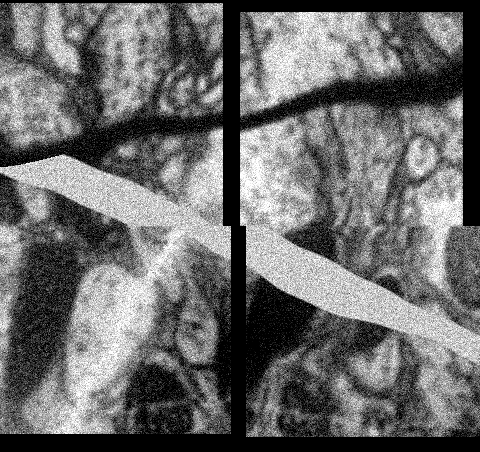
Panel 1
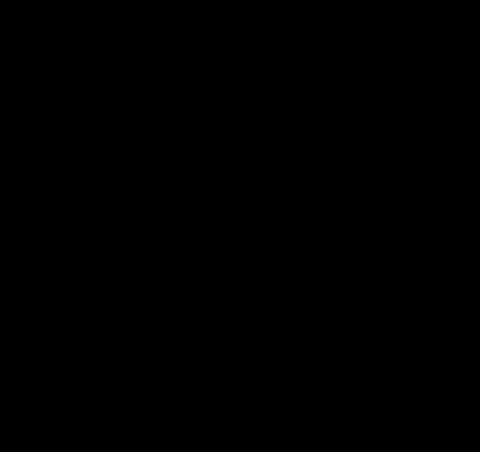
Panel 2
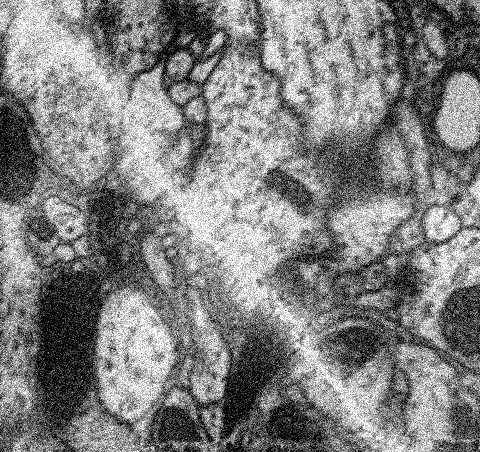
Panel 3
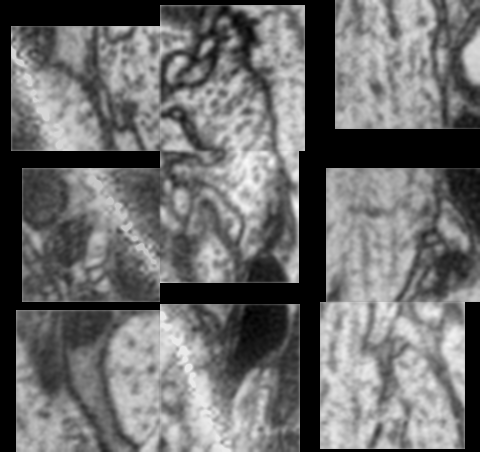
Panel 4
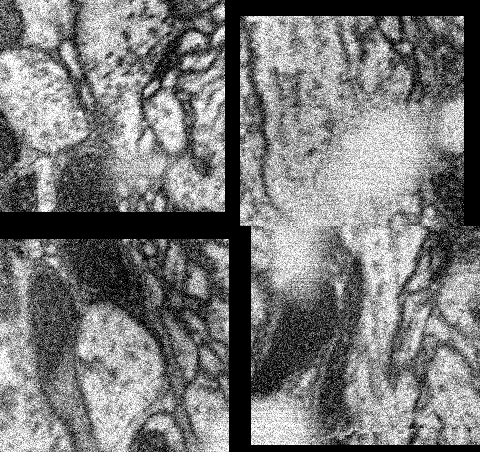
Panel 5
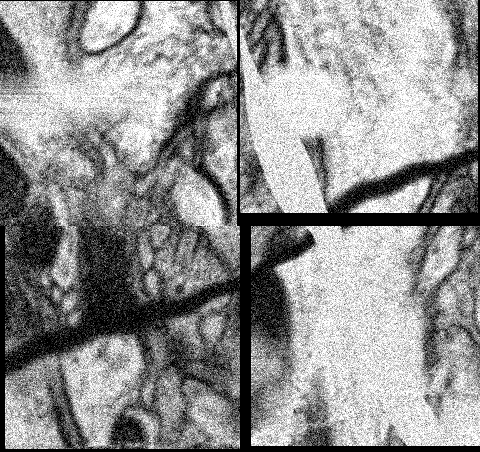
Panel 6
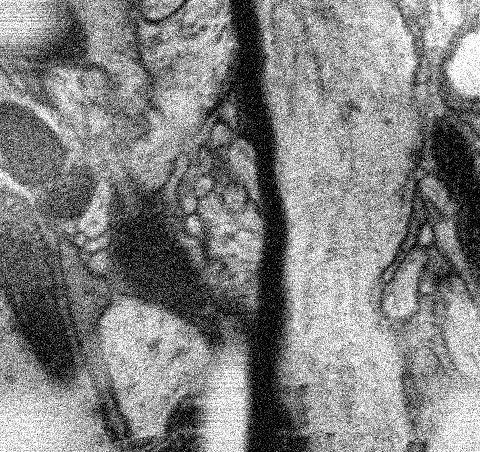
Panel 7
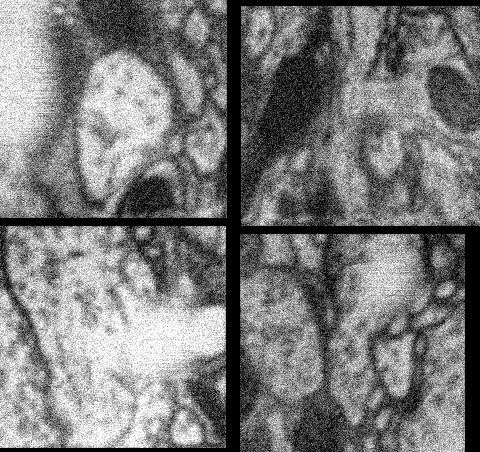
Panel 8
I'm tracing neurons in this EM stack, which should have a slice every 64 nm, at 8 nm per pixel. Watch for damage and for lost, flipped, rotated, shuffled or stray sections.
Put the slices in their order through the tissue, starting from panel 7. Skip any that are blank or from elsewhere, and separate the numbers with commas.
7, 6, 4, 5, 8, 1, 3

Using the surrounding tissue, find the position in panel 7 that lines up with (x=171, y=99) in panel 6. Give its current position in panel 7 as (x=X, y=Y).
(x=215, y=66)

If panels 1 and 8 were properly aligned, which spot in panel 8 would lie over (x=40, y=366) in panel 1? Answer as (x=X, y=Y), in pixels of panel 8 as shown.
(x=53, y=149)

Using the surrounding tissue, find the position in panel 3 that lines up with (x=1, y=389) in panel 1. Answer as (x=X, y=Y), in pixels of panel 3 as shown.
(x=40, y=403)

